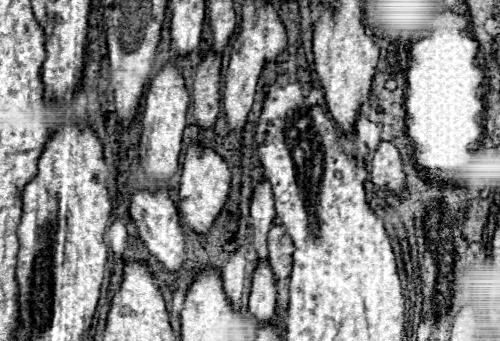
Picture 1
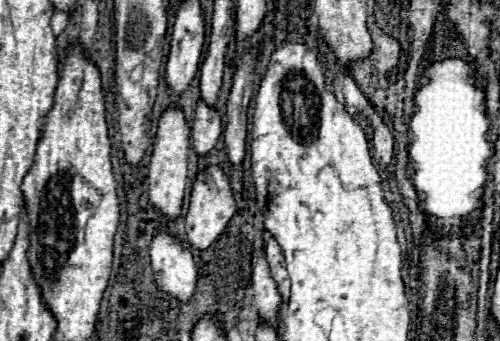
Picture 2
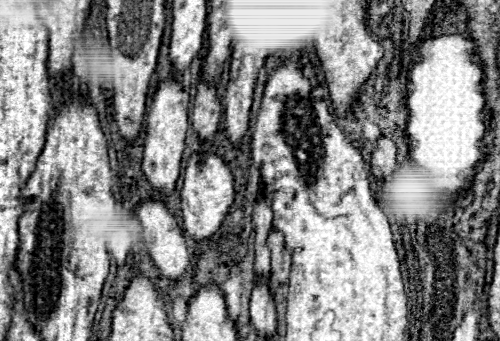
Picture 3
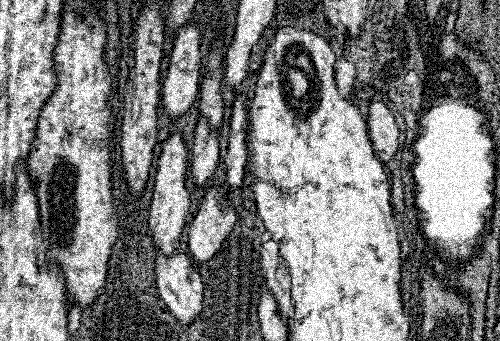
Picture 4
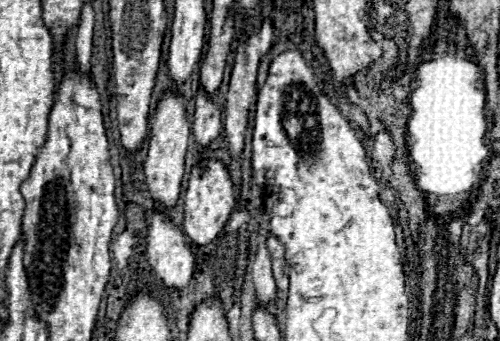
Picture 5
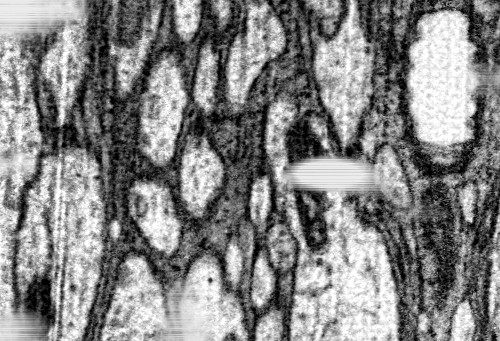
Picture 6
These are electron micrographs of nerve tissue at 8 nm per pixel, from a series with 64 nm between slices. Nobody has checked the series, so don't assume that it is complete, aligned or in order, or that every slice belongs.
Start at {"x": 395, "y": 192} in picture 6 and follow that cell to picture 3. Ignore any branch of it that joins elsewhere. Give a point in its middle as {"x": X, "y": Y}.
{"x": 385, "y": 165}

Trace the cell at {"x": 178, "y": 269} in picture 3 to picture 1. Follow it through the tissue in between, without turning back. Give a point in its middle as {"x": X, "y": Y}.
{"x": 157, "y": 218}

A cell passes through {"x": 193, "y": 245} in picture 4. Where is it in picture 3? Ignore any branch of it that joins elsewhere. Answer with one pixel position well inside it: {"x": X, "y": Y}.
{"x": 208, "y": 190}

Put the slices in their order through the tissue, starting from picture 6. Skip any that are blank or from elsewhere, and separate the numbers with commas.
6, 1, 3, 5, 2, 4

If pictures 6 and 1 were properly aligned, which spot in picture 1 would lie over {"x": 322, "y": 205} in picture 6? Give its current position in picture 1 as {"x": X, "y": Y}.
{"x": 322, "y": 205}

